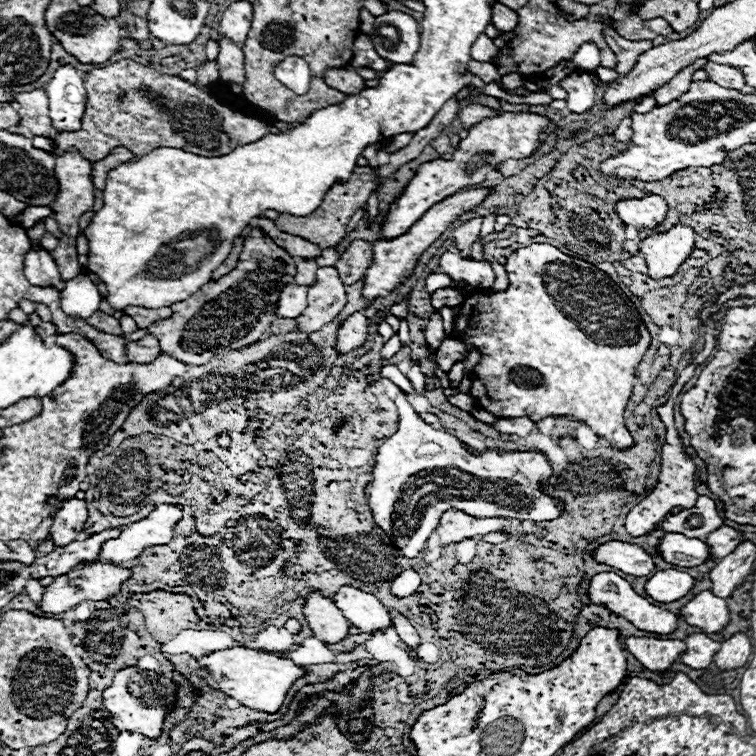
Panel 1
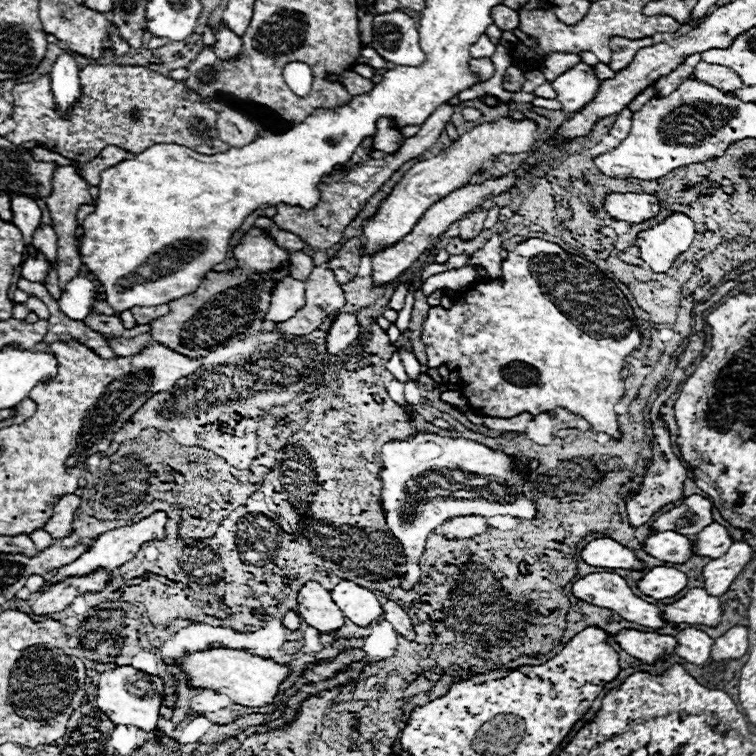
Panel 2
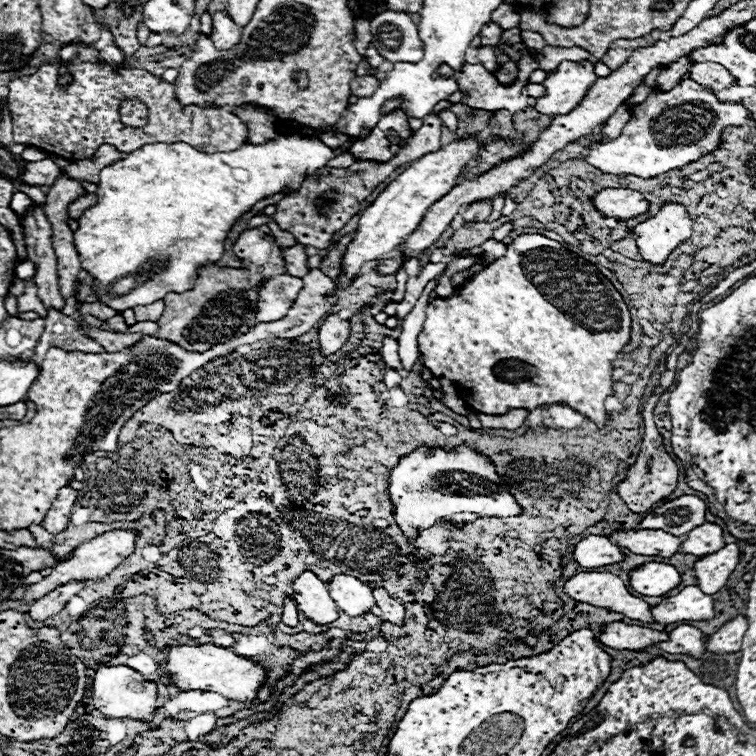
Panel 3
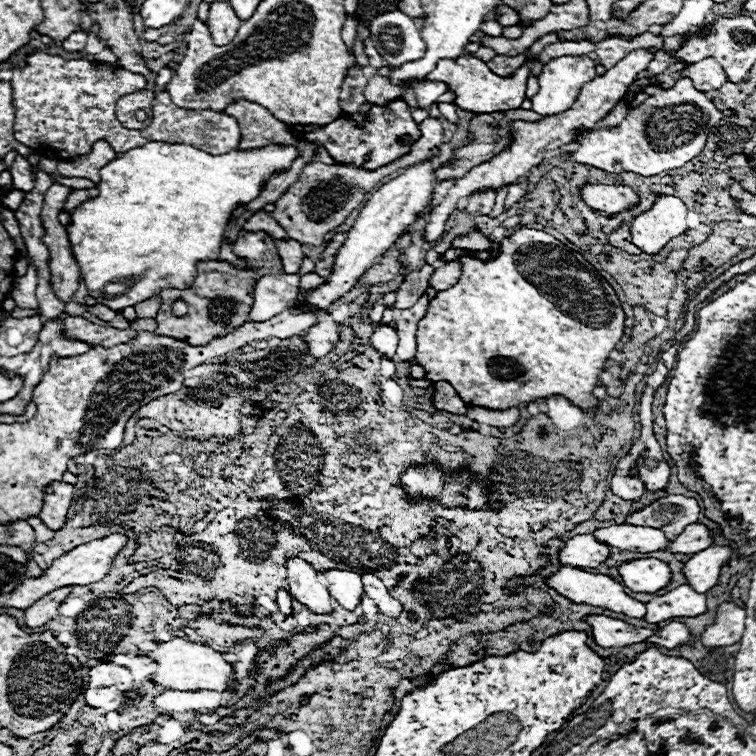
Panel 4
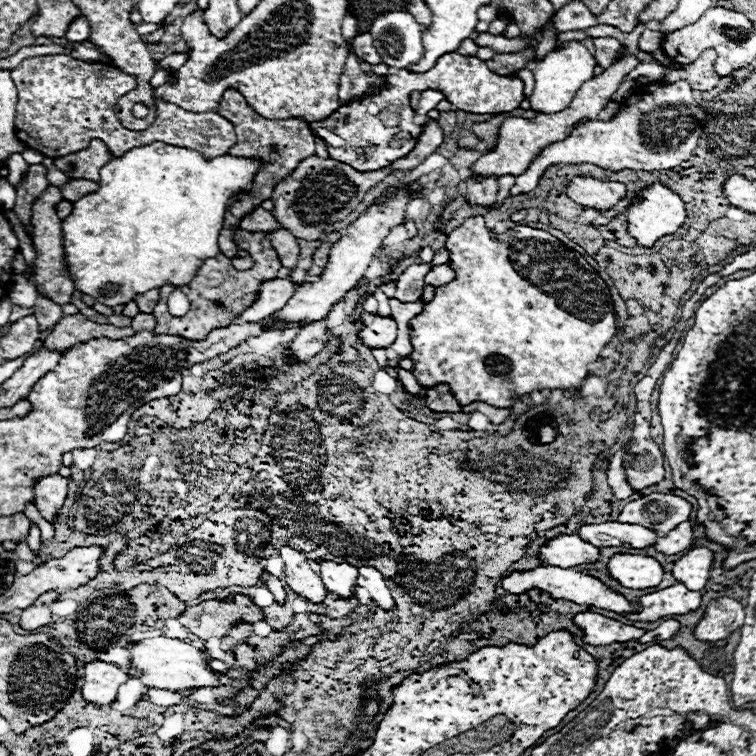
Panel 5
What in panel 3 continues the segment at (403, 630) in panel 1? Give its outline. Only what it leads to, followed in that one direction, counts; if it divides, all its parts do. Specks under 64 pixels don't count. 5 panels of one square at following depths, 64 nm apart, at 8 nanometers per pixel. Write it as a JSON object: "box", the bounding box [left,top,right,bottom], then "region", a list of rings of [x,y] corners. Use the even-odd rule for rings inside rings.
{"box":[372,584,404,628],"region":[[[372,584],[372,592],[374,592],[378,608],[382,610],[382,620],[388,620],[390,624],[396,624],[402,628],[404,626],[404,606],[396,602],[394,598],[390,598],[384,588],[376,588]]]}

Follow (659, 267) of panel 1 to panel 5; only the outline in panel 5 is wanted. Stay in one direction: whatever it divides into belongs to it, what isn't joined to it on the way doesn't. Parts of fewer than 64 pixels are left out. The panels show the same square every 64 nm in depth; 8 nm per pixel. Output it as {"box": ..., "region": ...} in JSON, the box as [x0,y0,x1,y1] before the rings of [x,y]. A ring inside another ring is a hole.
{"box":[628,184,686,248],"region":[[[662,184],[644,190],[644,202],[630,208],[628,234],[646,248],[652,248],[662,236],[674,234],[686,222],[686,208],[678,194]]]}

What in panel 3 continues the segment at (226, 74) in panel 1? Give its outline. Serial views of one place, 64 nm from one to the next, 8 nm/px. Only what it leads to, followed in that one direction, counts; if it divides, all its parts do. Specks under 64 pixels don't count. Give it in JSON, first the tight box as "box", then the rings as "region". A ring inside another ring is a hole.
{"box":[212,12,240,50],"region":[[[216,12],[212,14],[214,26],[212,26],[212,42],[216,50],[230,50],[240,42],[240,30],[238,26],[230,20],[226,12]]]}

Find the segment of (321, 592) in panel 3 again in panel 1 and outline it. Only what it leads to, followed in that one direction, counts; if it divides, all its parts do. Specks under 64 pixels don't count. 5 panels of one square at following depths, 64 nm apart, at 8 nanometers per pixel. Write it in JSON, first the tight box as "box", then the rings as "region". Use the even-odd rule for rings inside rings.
{"box":[304,594,350,644],"region":[[[310,594],[304,606],[304,614],[310,628],[314,630],[314,636],[324,644],[338,644],[348,636],[350,622],[336,608],[334,600],[320,594]]]}

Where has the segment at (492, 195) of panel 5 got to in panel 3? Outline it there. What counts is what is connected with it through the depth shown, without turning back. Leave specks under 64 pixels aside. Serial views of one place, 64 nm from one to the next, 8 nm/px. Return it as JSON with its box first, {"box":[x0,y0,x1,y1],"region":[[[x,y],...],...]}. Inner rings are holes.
{"box":[462,200,490,222],"region":[[[490,200],[488,202],[480,202],[480,204],[472,204],[470,208],[466,208],[466,212],[462,214],[464,216],[464,222],[486,222],[486,218],[490,216]]]}

